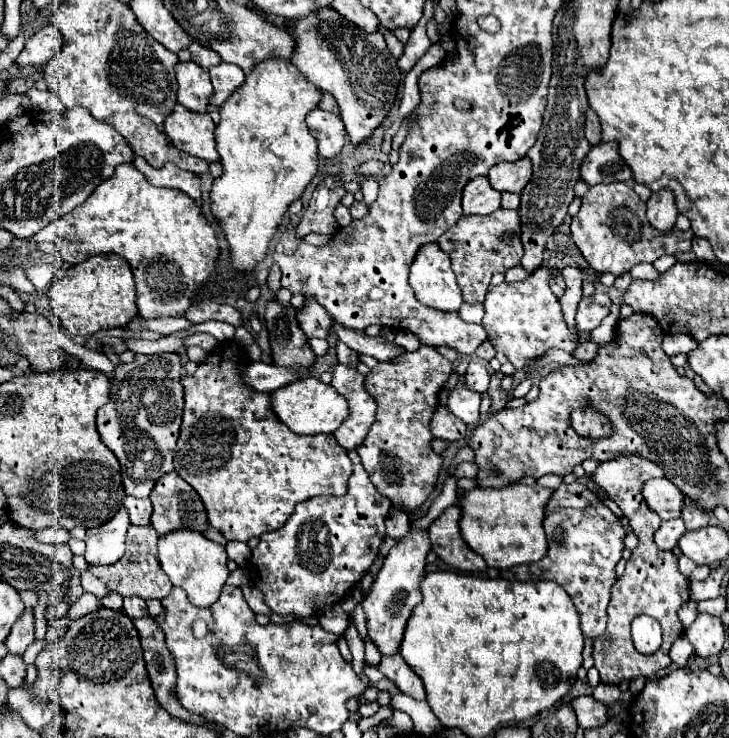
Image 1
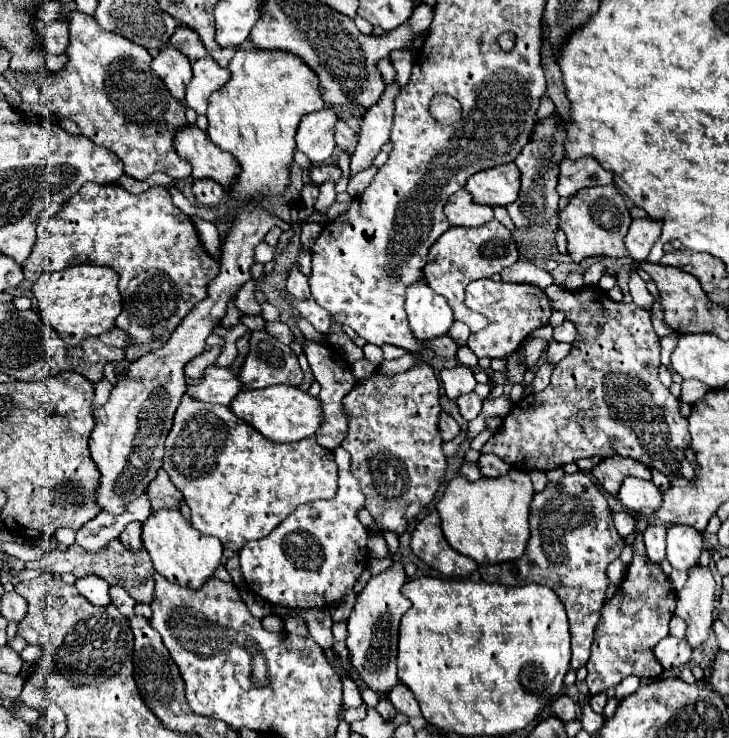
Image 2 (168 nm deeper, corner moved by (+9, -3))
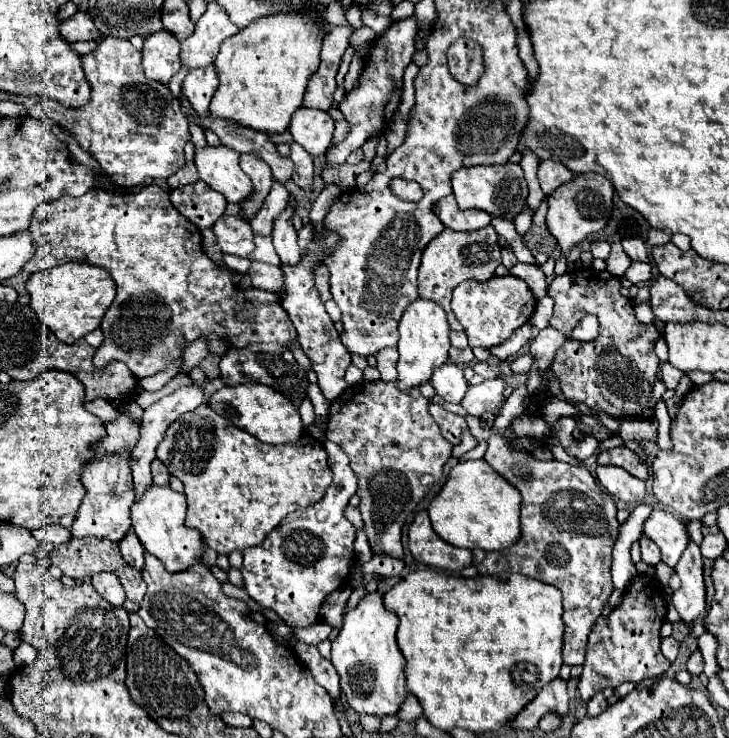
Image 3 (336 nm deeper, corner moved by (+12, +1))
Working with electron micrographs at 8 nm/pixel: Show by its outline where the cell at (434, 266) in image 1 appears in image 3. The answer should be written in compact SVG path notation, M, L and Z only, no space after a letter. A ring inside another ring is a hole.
M416 299L402 315L400 319L400 341L398 341L398 363L396 363L396 371L398 371L398 379L396 385L402 391L410 391L414 387L420 387L422 383L428 383L434 369L448 363L448 349L450 349L450 327L446 321L446 313L444 309L440 309L440 305L432 303L432 301L424 301L424 299Z

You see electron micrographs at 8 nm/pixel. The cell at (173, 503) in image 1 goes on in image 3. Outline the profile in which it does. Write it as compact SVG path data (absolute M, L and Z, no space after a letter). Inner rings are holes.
M154 459L154 461L152 461L152 481L154 481L156 485L168 485L168 477L170 477L170 473L168 473L168 469L162 465L162 461Z

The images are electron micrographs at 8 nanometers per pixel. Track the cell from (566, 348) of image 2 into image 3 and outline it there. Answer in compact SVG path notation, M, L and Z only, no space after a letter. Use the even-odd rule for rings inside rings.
M524 353L524 355L518 355L514 361L512 361L512 369L516 373L526 373L532 365L532 355L530 353Z

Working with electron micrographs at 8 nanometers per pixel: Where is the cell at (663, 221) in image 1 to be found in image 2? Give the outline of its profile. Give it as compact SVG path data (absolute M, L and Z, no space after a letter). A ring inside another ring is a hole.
M651 217L645 219L633 219L631 229L625 237L627 251L633 259L645 261L649 257L649 251L653 243L661 237L661 225L659 221L651 221Z

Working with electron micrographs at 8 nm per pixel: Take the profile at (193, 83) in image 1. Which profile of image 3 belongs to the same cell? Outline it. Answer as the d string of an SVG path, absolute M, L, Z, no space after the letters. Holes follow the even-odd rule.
M160 29L160 33L152 33L152 37L144 37L142 65L146 77L168 85L168 81L180 71L178 53L180 43L166 29Z

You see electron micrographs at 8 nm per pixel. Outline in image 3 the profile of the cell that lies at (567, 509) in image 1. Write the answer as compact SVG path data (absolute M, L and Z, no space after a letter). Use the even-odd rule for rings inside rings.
M492 435L488 439L488 449L484 455L484 461L498 471L502 477L508 479L510 485L514 485L522 495L522 511L520 511L520 527L522 535L516 545L504 551L482 551L474 549L472 565L482 575L494 575L494 573L524 573L528 577L536 577L544 583L550 583L562 591L564 599L564 643L562 643L562 659L568 665L584 665L584 653L586 653L586 641L592 625L602 615L604 605L608 603L610 593L614 591L610 565L612 565L612 547L618 539L618 527L616 521L616 503L612 501L610 493L598 485L598 481L588 473L586 467L572 467L562 461L538 461L532 453L516 449L514 443L506 441L500 435Z

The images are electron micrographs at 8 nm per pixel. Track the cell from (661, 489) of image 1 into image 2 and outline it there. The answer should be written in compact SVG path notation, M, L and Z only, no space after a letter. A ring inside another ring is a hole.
M627 477L619 489L619 501L635 513L641 515L655 515L661 505L661 491L653 485L653 481Z

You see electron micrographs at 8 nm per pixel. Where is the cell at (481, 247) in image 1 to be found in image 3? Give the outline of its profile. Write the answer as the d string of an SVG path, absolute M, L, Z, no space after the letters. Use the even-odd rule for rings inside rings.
M492 225L476 231L452 231L444 229L440 235L434 237L434 241L428 243L428 249L422 253L420 269L418 269L418 291L422 299L438 303L448 317L450 329L452 331L462 331L462 325L454 317L450 309L450 299L454 287L458 287L466 279L476 279L476 281L486 281L494 277L496 267L500 265L500 243L498 243L498 233L494 231Z

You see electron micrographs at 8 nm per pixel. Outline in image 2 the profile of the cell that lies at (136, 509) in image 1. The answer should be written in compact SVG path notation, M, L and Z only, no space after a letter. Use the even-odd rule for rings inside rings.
M133 521L131 525L125 527L125 531L119 535L119 541L127 547L127 549L139 549L141 547L141 523Z

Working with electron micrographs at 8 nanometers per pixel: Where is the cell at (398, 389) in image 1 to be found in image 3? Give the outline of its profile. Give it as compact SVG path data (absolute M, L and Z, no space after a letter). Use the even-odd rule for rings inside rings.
M362 381L358 385L348 387L330 405L326 439L340 445L340 449L350 457L350 467L358 477L358 491L356 491L356 495L360 497L358 509L364 521L364 533L368 537L374 555L390 555L394 559L404 559L400 531L402 525L406 523L406 517L414 511L414 507L426 493L426 487L420 483L420 479L426 473L440 477L444 463L452 455L452 443L446 441L444 435L440 433L440 427L428 413L428 403L430 401L420 395L418 387L404 393L396 387L396 383Z

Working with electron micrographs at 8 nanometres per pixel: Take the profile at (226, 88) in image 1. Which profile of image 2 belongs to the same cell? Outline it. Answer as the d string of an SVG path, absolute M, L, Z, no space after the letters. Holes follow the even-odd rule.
M211 57L197 59L193 63L193 79L187 85L187 97L185 97L187 105L193 107L199 115L205 115L211 93L223 87L229 77L231 77L229 69L219 67L219 63L213 61Z

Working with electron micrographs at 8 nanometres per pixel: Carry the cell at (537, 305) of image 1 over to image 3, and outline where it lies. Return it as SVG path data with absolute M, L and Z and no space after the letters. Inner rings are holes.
M514 275L492 277L490 281L484 283L464 281L454 289L452 297L452 311L456 319L464 325L470 347L482 347L482 349L490 349L504 343L512 335L512 331L516 331L520 325L528 321L528 317L534 313L534 305L536 299L532 291L522 279Z

